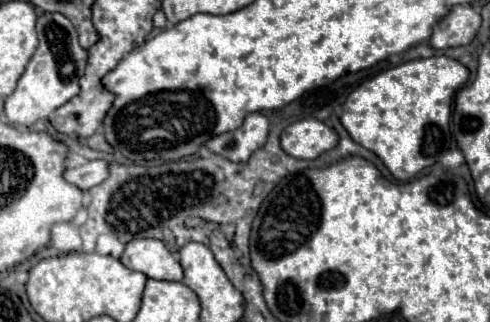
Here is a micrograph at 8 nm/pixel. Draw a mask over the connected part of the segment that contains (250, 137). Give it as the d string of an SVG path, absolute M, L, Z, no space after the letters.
M251 113L245 117L243 127L223 133L221 137L213 137L207 147L223 155L235 163L245 163L253 151L265 145L269 133L269 119L261 113Z

